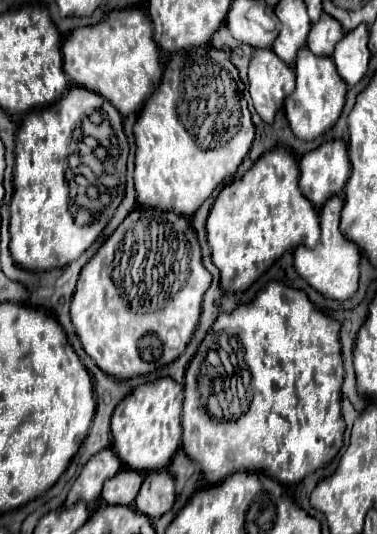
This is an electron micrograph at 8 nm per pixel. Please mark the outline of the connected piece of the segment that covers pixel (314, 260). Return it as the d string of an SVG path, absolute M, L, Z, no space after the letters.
M331 196L331 200L325 202L321 208L319 220L321 220L321 240L315 248L307 246L297 246L295 248L295 270L303 280L307 280L317 292L321 292L327 298L335 300L347 300L357 292L357 282L359 282L359 258L361 252L355 242L347 240L339 232L339 214L343 208L343 200L339 196Z

